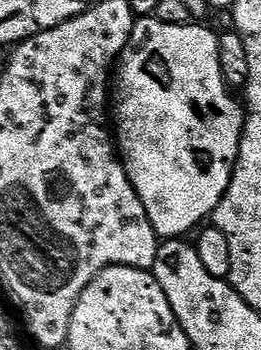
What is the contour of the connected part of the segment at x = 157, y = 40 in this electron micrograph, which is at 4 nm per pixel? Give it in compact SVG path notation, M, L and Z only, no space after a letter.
M143 16L136 21L133 32L125 44L119 61L113 71L113 134L117 139L117 153L127 168L127 175L137 192L141 196L141 204L145 204L145 212L149 216L149 224L153 224L155 233L163 240L179 240L191 229L202 227L214 215L219 201L225 196L229 188L231 173L235 171L235 161L239 155L239 145L243 135L244 107L234 98L227 81L222 76L221 64L218 63L218 42L220 35L206 30L203 24L165 24L154 16Z

